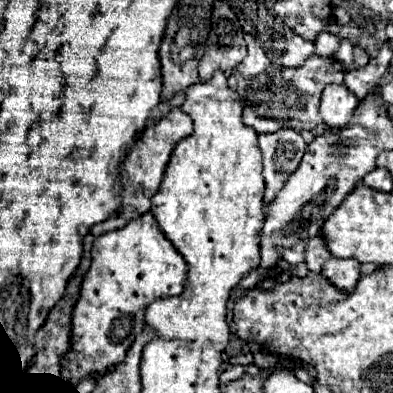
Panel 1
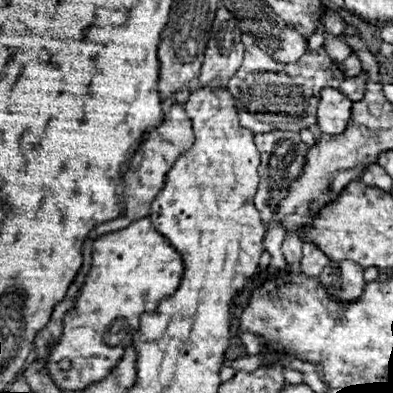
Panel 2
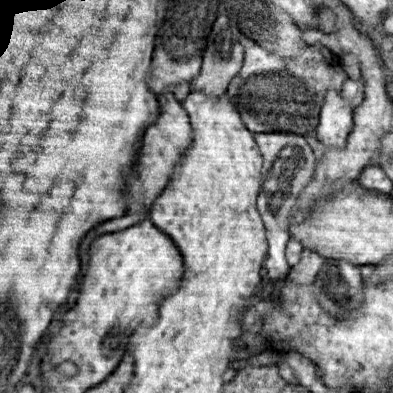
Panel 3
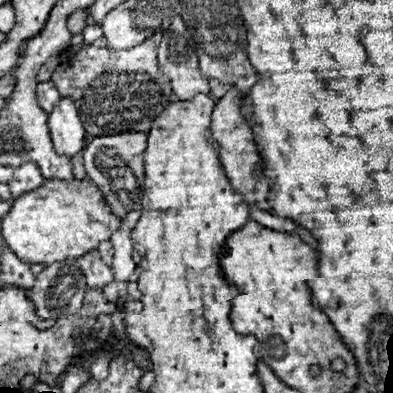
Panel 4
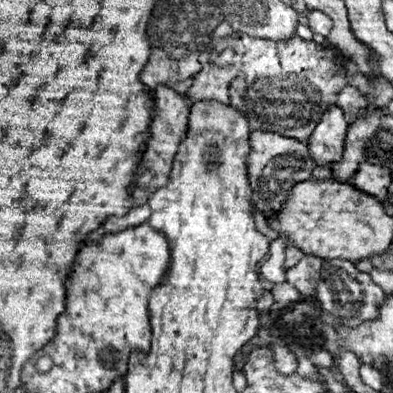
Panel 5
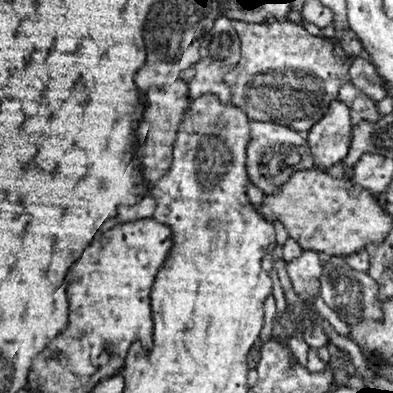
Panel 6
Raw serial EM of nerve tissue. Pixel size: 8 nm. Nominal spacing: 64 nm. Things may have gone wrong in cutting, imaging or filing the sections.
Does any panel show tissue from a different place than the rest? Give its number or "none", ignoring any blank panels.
none

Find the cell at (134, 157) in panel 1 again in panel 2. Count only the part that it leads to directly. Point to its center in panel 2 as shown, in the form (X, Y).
(144, 181)

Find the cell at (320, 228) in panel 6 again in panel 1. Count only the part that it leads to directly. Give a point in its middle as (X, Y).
(374, 227)

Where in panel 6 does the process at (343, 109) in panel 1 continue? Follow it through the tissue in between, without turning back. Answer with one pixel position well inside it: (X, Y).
(329, 141)

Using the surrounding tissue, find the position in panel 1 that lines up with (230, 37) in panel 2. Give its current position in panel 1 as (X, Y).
(230, 39)

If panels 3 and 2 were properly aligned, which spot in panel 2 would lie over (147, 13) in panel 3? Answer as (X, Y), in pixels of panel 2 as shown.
(150, 11)

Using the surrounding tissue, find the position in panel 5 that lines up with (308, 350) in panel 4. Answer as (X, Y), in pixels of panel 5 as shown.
(76, 352)

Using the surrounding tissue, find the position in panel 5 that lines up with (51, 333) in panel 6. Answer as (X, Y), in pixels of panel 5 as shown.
(45, 340)

